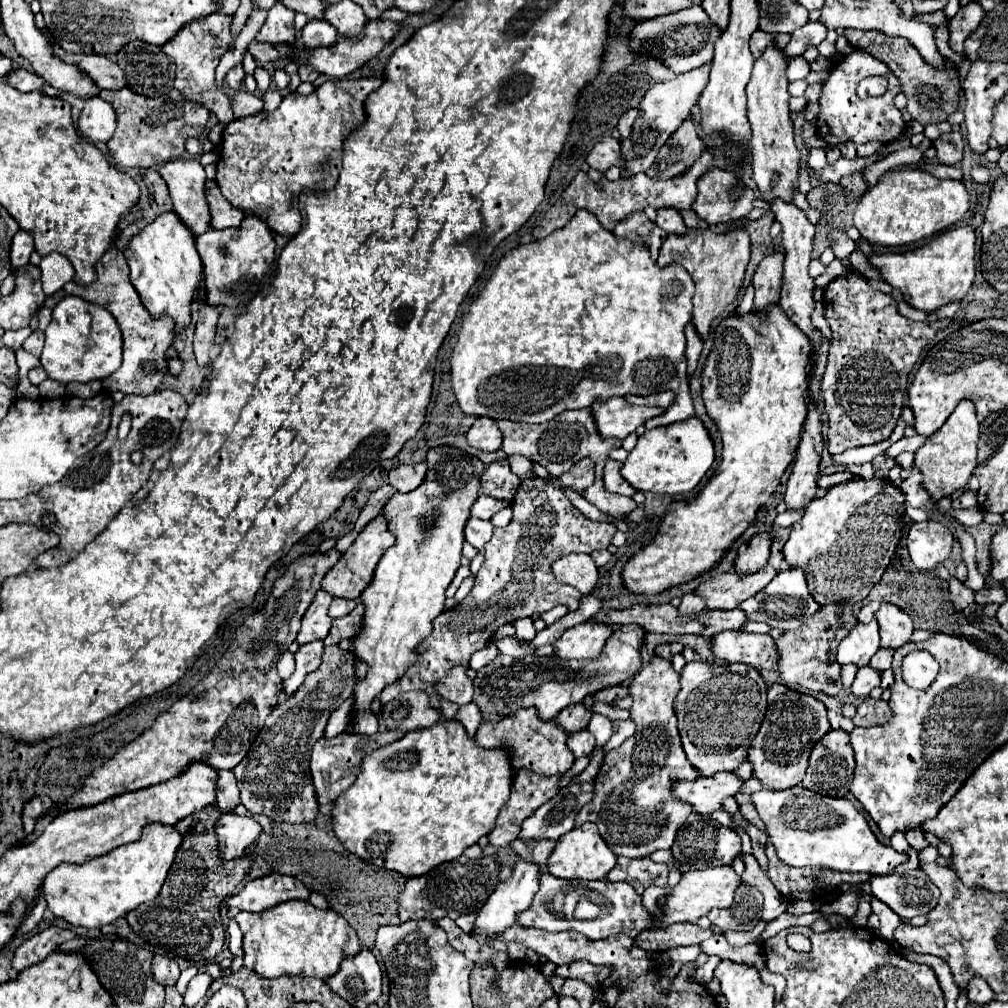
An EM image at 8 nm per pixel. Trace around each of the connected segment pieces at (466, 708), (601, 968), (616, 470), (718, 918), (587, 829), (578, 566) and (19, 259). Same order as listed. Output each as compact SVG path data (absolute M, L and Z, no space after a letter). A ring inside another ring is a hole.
M468 703L468 705L462 705L462 707L458 709L458 713L456 713L454 717L450 717L450 719L446 719L446 717L442 715L438 723L446 723L446 721L452 721L452 719L454 719L454 721L464 723L462 727L464 727L464 729L468 729L466 733L472 737L472 735L476 735L478 725L480 725L480 709L476 709L476 705L474 705L474 703Z
M584 959L580 961L574 961L574 963L568 963L568 965L562 965L562 967L556 967L556 975L568 979L580 979L580 981L586 981L588 985L592 987L598 987L602 985L602 981L612 973L612 967L606 967L606 965L592 965Z
M618 461L606 463L606 467L604 467L604 487L610 493L632 497L636 493L636 489L620 475L620 467L622 467L622 463L618 463Z
M742 883L734 897L732 907L728 909L712 909L708 919L718 929L732 929L732 931L750 931L762 917L762 893L756 887Z
M584 823L560 837L560 847L548 859L548 871L558 879L604 879L616 865L616 855L608 849L594 823Z
M568 553L552 563L552 573L566 585L576 587L582 595L590 593L598 581L598 569L590 555Z
M18 231L12 239L12 249L10 249L12 267L18 269L18 267L28 265L28 259L30 259L32 251L34 251L34 239L26 231Z

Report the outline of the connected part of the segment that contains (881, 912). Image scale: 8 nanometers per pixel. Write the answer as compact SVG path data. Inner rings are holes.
M876 897L870 901L870 905L874 913L880 917L880 937L890 943L894 929L900 925L900 917L890 907L884 907L884 903L880 903Z

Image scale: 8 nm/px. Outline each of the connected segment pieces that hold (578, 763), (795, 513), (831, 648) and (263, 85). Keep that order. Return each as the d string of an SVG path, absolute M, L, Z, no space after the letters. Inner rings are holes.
M591 754L585 758L575 759L572 767L560 778L559 786L561 788L568 786L572 778L581 773L588 766L590 760Z
M790 509L790 511L784 511L776 517L774 525L780 525L780 527L790 527L794 525L798 519L804 517L804 509Z
M824 605L796 631L784 631L784 635L776 639L776 651L778 651L776 671L780 679L788 685L798 683L810 691L838 695L842 691L842 683L840 683L840 665L836 663L834 655L838 643L848 635L848 631L856 623L858 621L850 605Z
M256 67L254 79L256 79L256 83L258 83L258 89L260 89L262 93L266 93L268 87L270 87L270 75L268 75L268 71L262 69L262 67Z

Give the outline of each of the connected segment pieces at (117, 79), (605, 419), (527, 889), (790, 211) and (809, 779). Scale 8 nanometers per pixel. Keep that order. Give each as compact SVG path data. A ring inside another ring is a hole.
M56 47L56 55L60 55L62 59L68 59L68 63L76 63L82 71L86 71L94 83L100 89L124 89L128 87L126 75L124 71L118 67L116 61L112 61L106 55L72 55L72 53L64 53Z
M612 397L604 403L594 403L594 417L602 437L624 439L638 425L644 425L648 419L662 415L666 409L662 407L636 407L630 405L624 397Z
M516 859L514 869L512 869L512 877L506 879L506 881L500 881L496 885L496 889L492 891L492 895L486 899L484 907L480 909L478 919L476 919L476 927L474 927L474 931L476 931L474 937L480 943L488 943L494 935L508 929L512 923L516 923L516 915L520 911L524 911L532 903L532 897L536 895L538 885L540 885L540 867L536 863L532 863L532 861Z
M772 203L770 205L772 213L776 215L776 221L782 225L782 245L784 245L784 285L782 285L782 297L780 297L780 307L788 315L792 323L810 339L810 355L812 359L818 355L818 349L822 345L822 333L812 325L810 317L814 311L814 281L808 275L808 263L810 263L810 253L812 253L812 241L814 241L814 225L806 219L806 215L792 203Z
M832 729L814 745L802 785L826 797L848 797L854 773L854 751L850 735Z

